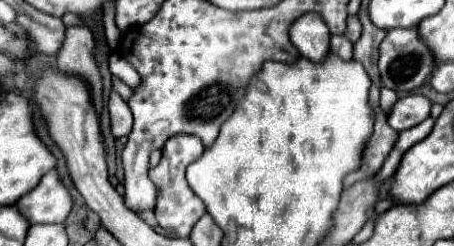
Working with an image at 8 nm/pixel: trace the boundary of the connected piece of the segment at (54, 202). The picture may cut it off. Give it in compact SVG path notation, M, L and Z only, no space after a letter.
M50 170L34 190L16 202L16 206L28 216L30 224L58 224L68 218L72 210L72 196L62 184L58 170Z

